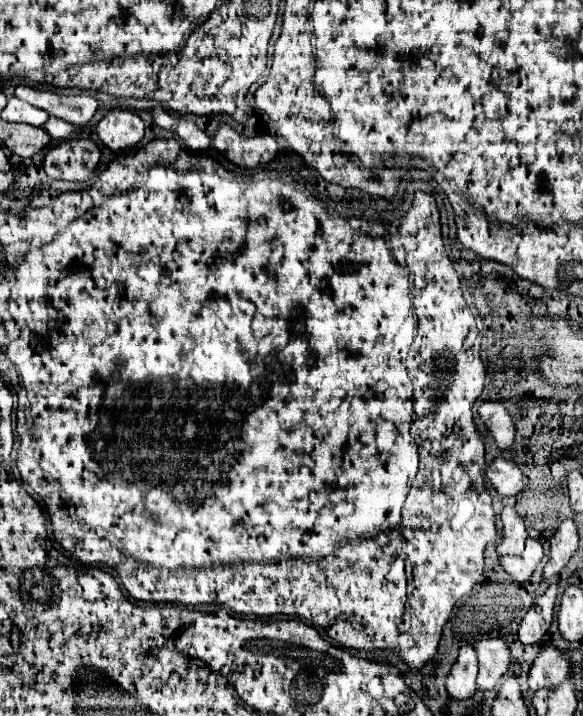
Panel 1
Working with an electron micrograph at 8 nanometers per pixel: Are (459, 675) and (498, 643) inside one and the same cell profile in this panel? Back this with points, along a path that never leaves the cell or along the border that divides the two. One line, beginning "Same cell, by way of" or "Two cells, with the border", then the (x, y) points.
Two cells, with the border (473, 645), (474, 650), (476, 651), (476, 658), (478, 661), (479, 668), (478, 675), (476, 678), (477, 689), (479, 691)

